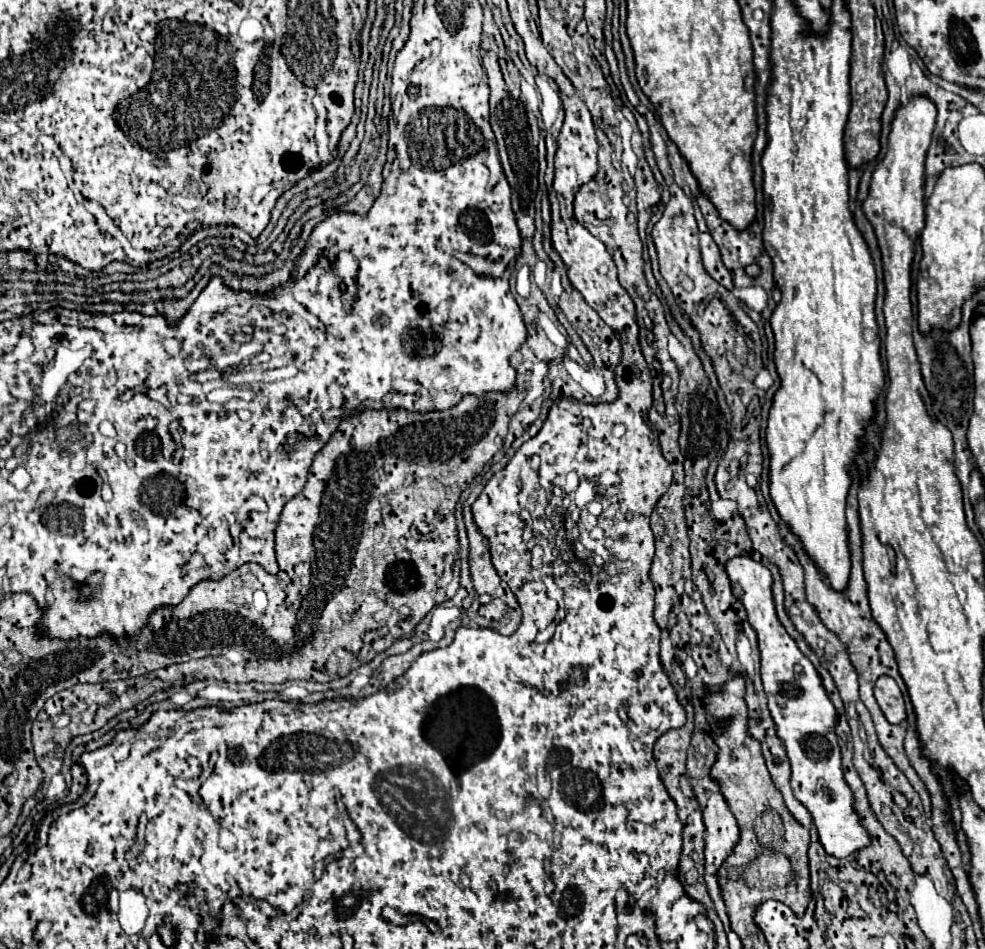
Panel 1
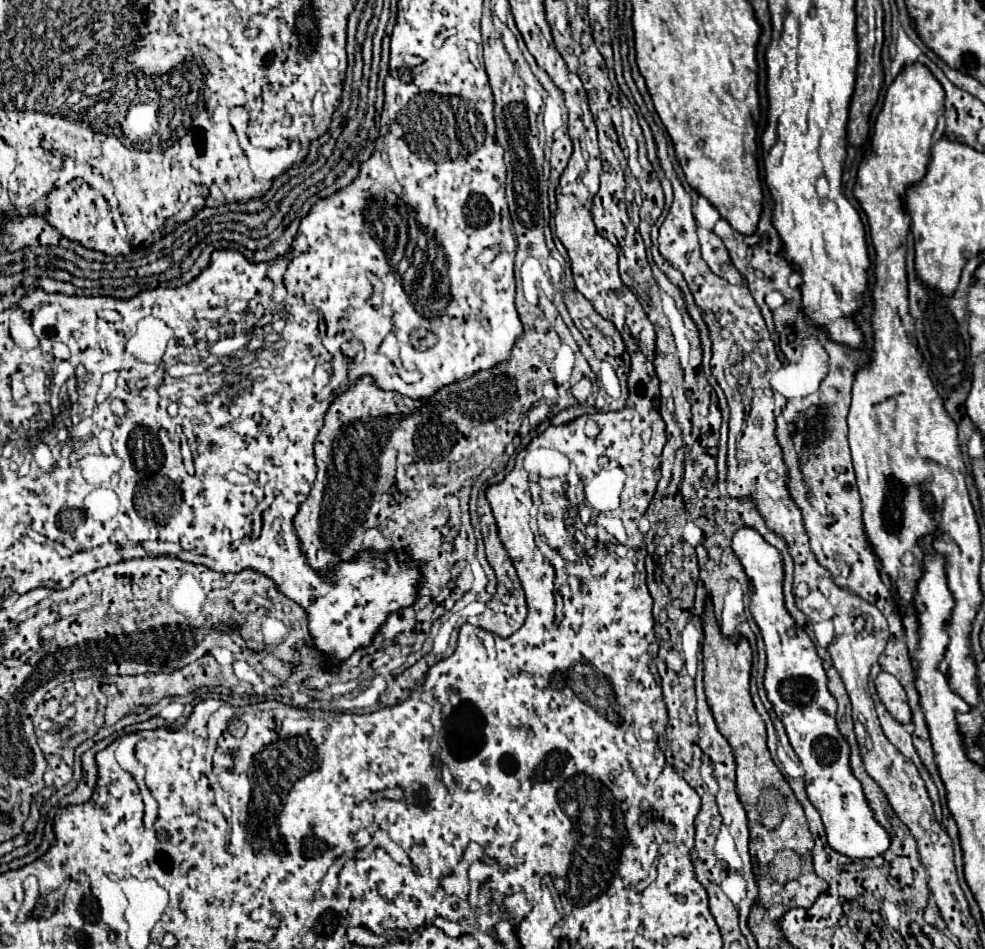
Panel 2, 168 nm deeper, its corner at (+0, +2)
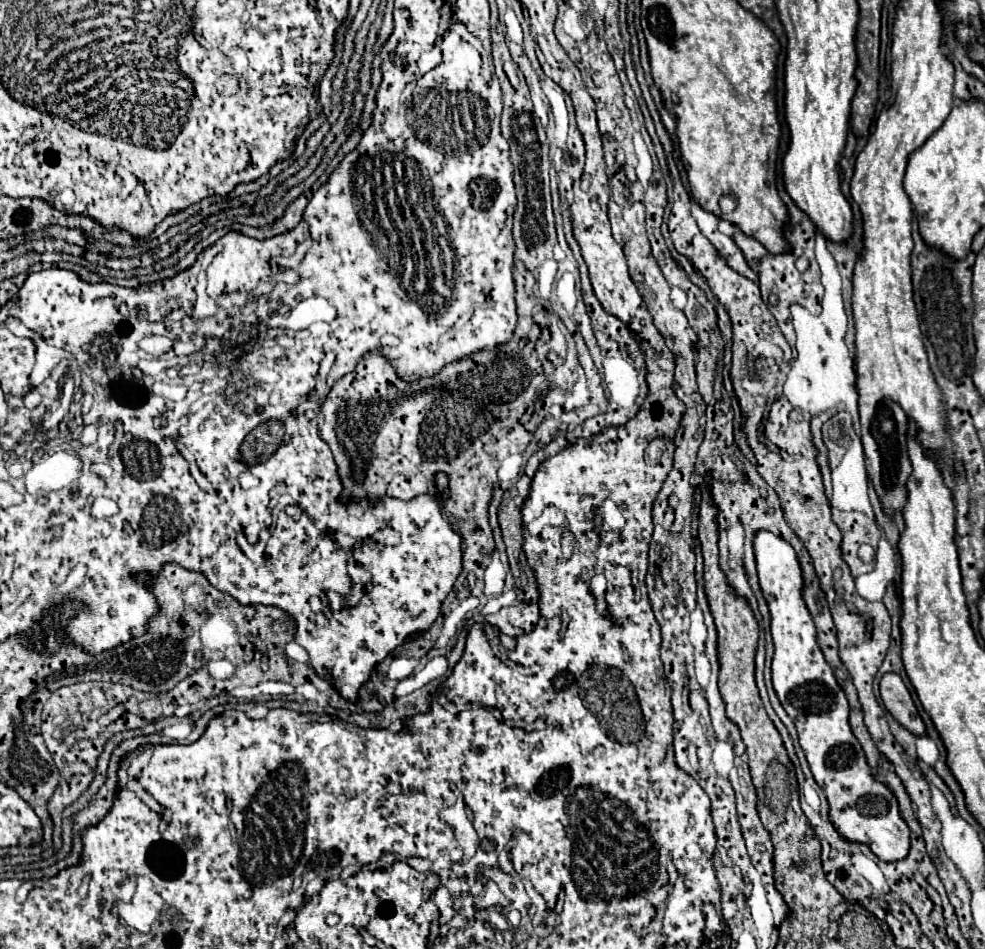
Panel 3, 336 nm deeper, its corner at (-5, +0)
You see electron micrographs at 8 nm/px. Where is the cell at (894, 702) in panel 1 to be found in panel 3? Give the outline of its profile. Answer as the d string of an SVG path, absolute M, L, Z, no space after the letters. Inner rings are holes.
M884 674L880 680L880 696L886 710L912 734L924 734L924 722L912 702L912 696L898 674Z

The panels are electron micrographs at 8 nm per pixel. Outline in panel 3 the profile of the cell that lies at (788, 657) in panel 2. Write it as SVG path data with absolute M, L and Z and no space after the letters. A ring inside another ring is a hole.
M758 530L758 534L754 534L754 556L758 564L760 588L770 610L770 632L774 640L772 684L782 708L796 724L798 740L814 780L826 794L830 822L844 840L868 846L878 860L902 860L910 848L910 830L900 818L894 794L872 778L864 752L850 730L848 700L838 686L832 668L824 660L824 654L816 642L814 622L800 596L802 570L796 552L776 534Z

